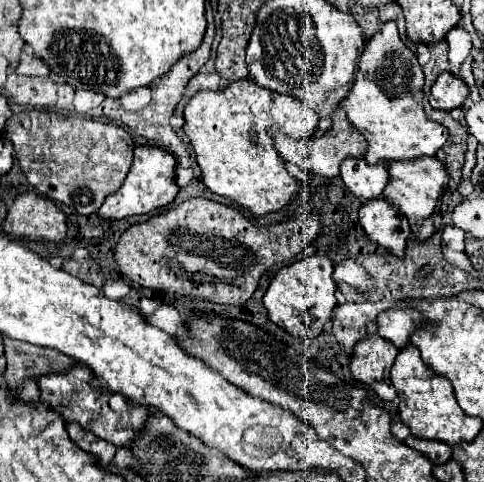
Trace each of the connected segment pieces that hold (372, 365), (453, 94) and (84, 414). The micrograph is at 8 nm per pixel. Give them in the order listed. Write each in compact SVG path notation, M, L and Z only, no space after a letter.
M378 335L356 343L350 371L356 381L374 387L382 401L392 401L396 389L390 381L390 367L398 355L398 347Z
M440 73L430 95L430 105L434 109L452 111L464 105L468 99L468 87L462 79L454 77L452 73Z
M76 363L72 371L64 373L64 375L44 375L40 383L38 379L38 387L40 389L40 401L48 407L52 407L54 411L58 411L64 421L68 423L78 423L82 429L92 431L96 437L114 443L116 447L128 447L128 443L134 439L136 431L142 429L142 425L146 423L148 417L148 409L146 407L130 407L126 403L124 395L110 395L108 391L96 391L94 387L90 387L90 379L94 379L94 375L90 375L90 369Z

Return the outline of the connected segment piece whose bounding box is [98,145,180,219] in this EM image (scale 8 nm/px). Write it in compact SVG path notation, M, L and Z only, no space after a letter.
M136 145L134 163L132 163L132 169L126 177L126 183L116 193L106 197L106 201L98 209L98 215L104 219L124 219L130 215L152 213L160 207L170 205L176 199L178 191L180 191L180 187L176 183L176 159L174 159L174 155L168 153L166 149L154 147L154 145Z

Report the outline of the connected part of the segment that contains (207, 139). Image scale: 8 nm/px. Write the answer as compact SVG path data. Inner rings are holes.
M240 79L224 89L198 91L186 103L184 119L186 119L184 133L190 137L190 143L194 147L196 161L202 169L202 181L212 193L236 201L254 215L266 215L278 211L294 199L300 187L286 171L284 161L280 161L280 155L276 153L268 129L280 127L292 139L310 139L316 133L316 125L318 125L318 113L314 109L306 107L300 99L294 99L292 95L280 95L266 87L258 87L258 83L254 83L252 79Z

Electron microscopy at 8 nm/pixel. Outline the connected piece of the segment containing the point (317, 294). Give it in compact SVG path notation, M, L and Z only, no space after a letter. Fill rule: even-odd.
M312 255L298 263L282 267L274 275L268 291L264 293L264 307L270 321L298 337L312 339L320 335L324 323L332 317L332 309L336 305L336 283L332 281L332 269L334 263L326 255Z

